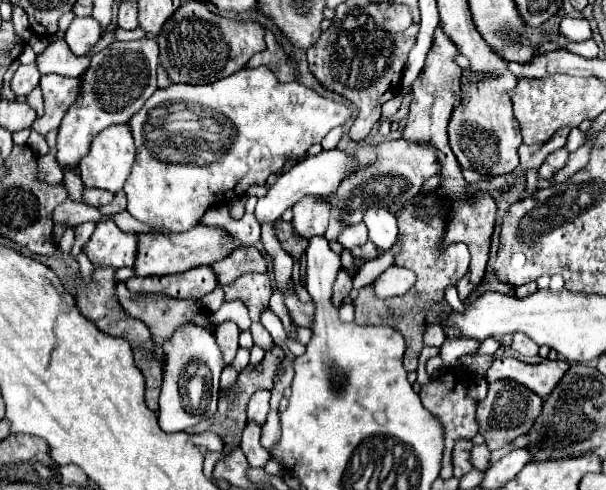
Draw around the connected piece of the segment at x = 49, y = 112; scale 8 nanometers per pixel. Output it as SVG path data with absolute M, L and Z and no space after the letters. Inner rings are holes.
M42 75L40 89L44 95L44 115L38 117L32 125L34 131L46 135L52 129L60 127L62 115L68 105L72 105L80 91L80 79L62 77L62 75Z

